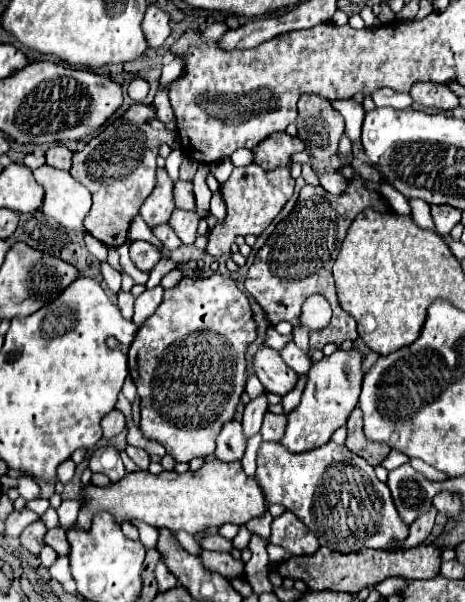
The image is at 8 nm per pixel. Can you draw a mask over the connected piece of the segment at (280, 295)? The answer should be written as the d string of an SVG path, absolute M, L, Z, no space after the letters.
M360 178L350 180L348 190L342 196L334 196L324 188L304 186L290 216L276 226L274 234L266 240L254 264L250 266L250 272L246 278L246 290L264 308L272 324L278 324L280 320L288 320L292 326L298 326L300 306L312 294L322 294L330 302L334 310L332 324L328 324L322 330L314 330L310 334L312 348L322 350L328 342L334 342L336 346L340 346L344 340L352 340L352 342L358 340L356 320L340 308L340 302L336 298L332 264L338 256L338 250L348 232L348 226L364 210L366 202L378 202L378 200L376 200L376 194L370 192L360 182Z

